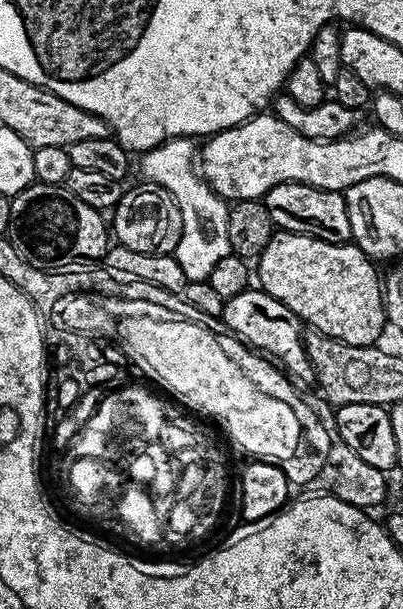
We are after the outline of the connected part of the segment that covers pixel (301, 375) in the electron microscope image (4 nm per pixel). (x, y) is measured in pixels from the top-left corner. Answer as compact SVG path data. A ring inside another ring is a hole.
M261 290L241 292L225 301L220 320L234 331L231 333L243 344L277 361L295 381L314 380L314 370L306 353L303 325L298 316L292 314L288 306L276 302L276 298Z

